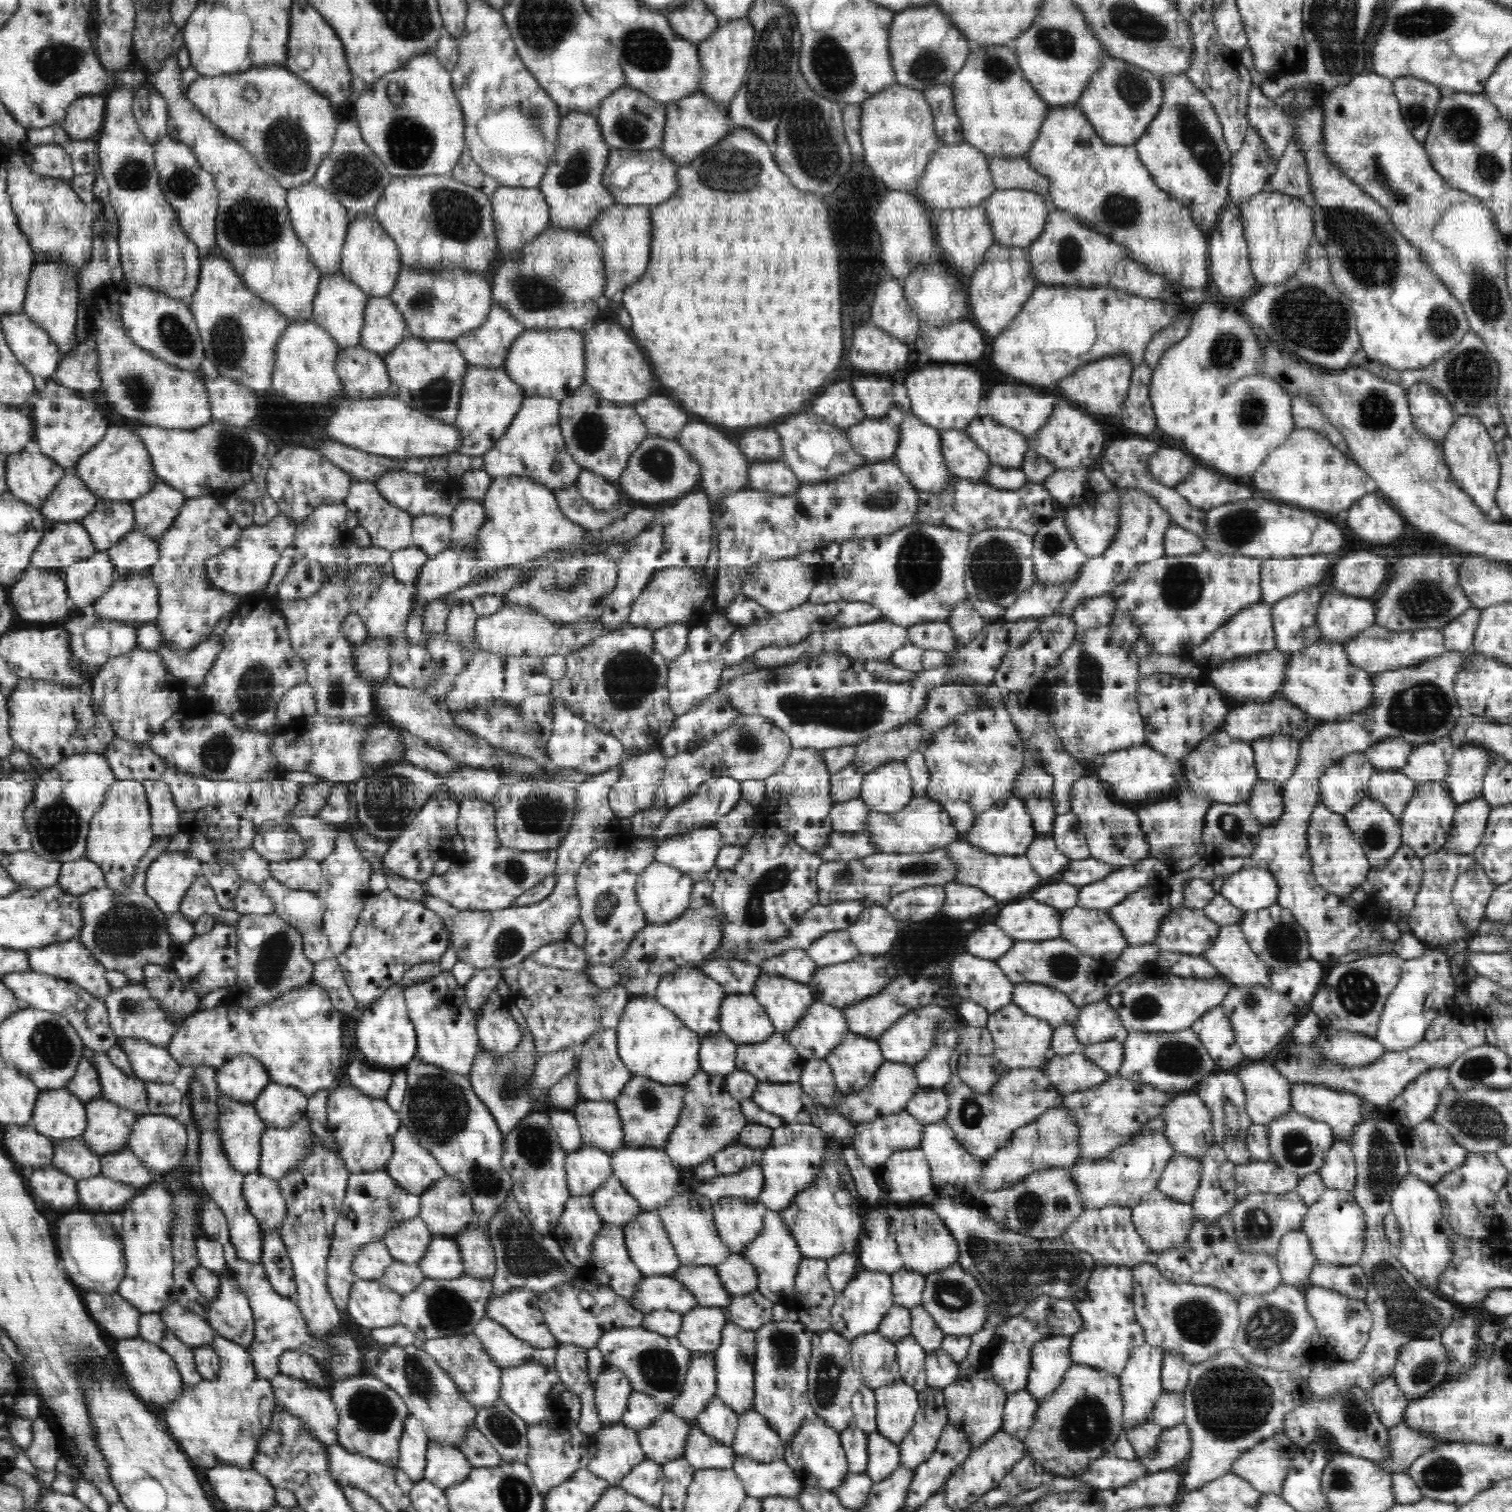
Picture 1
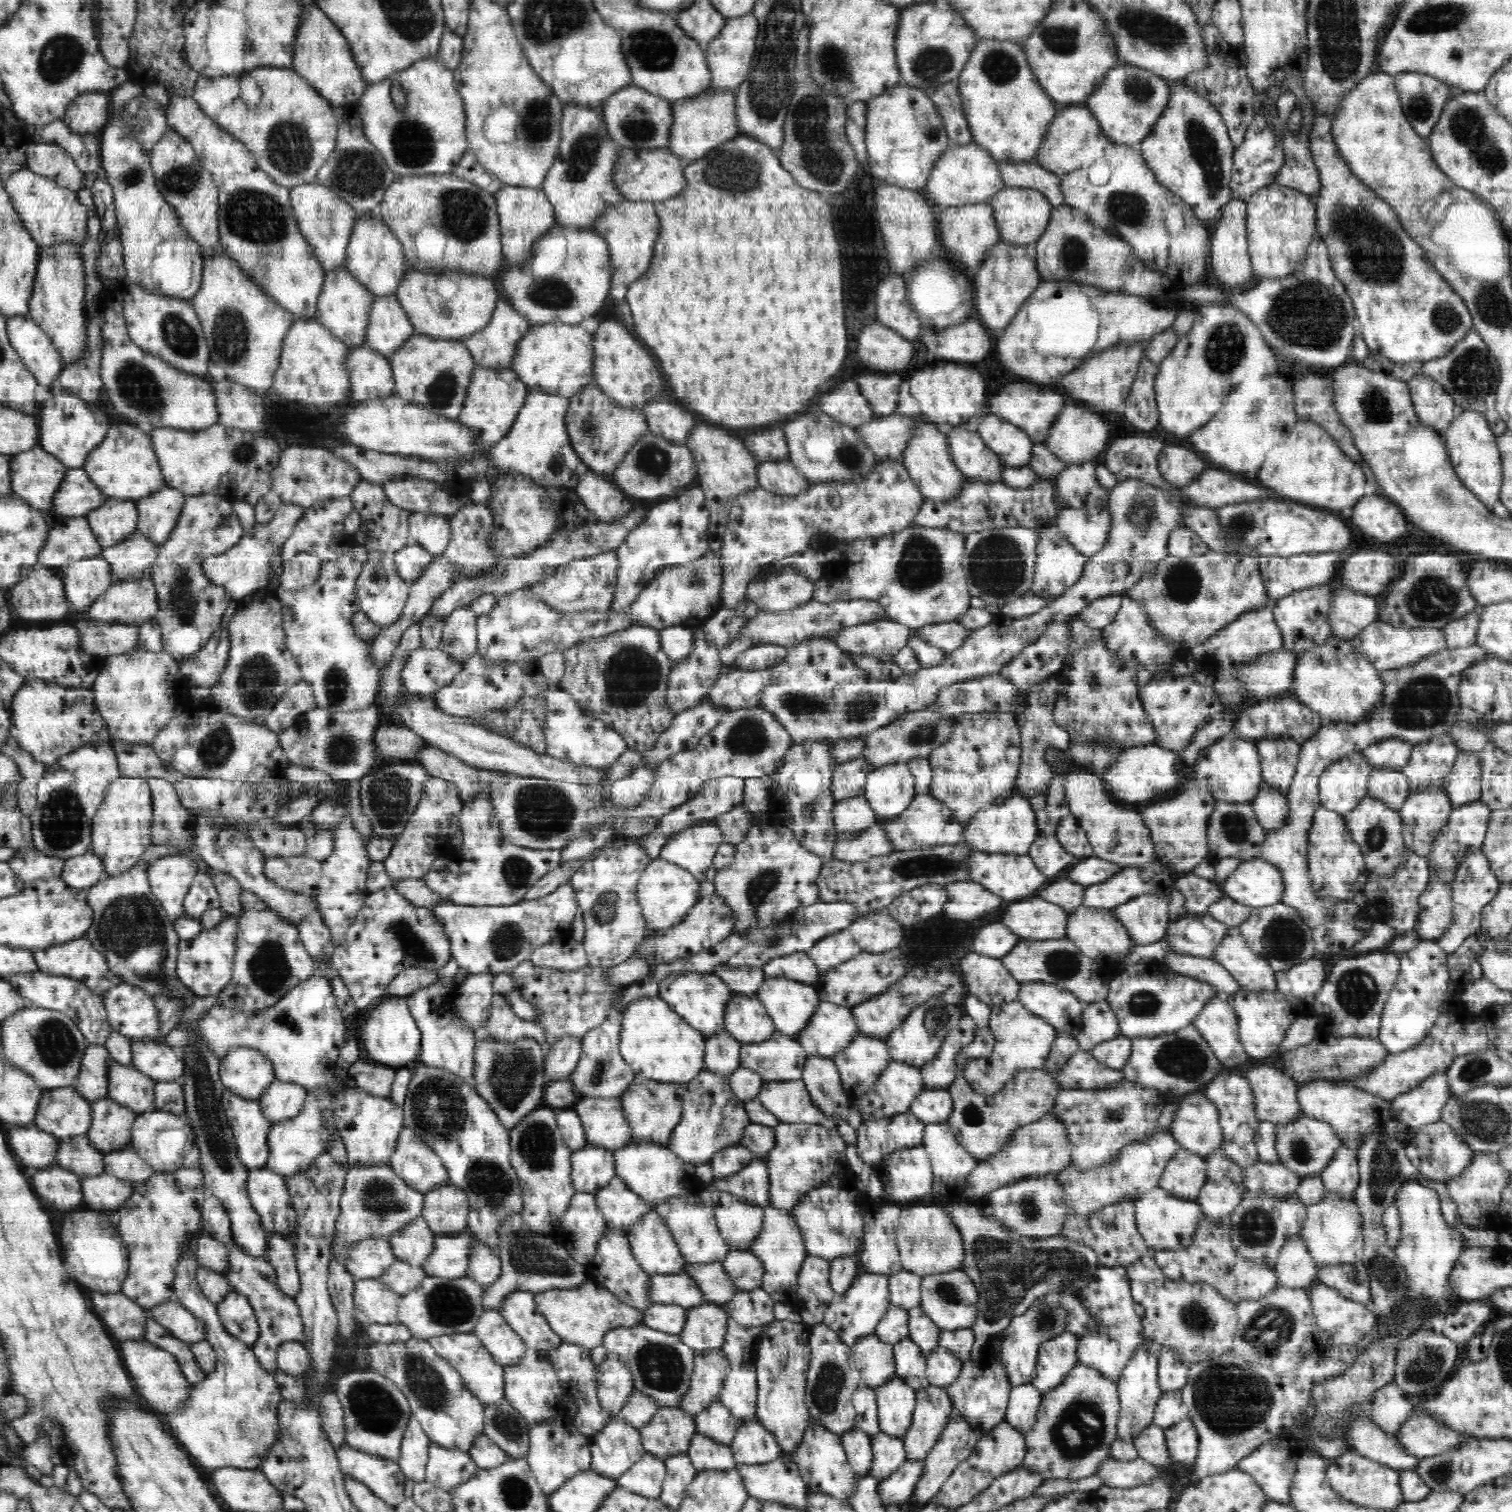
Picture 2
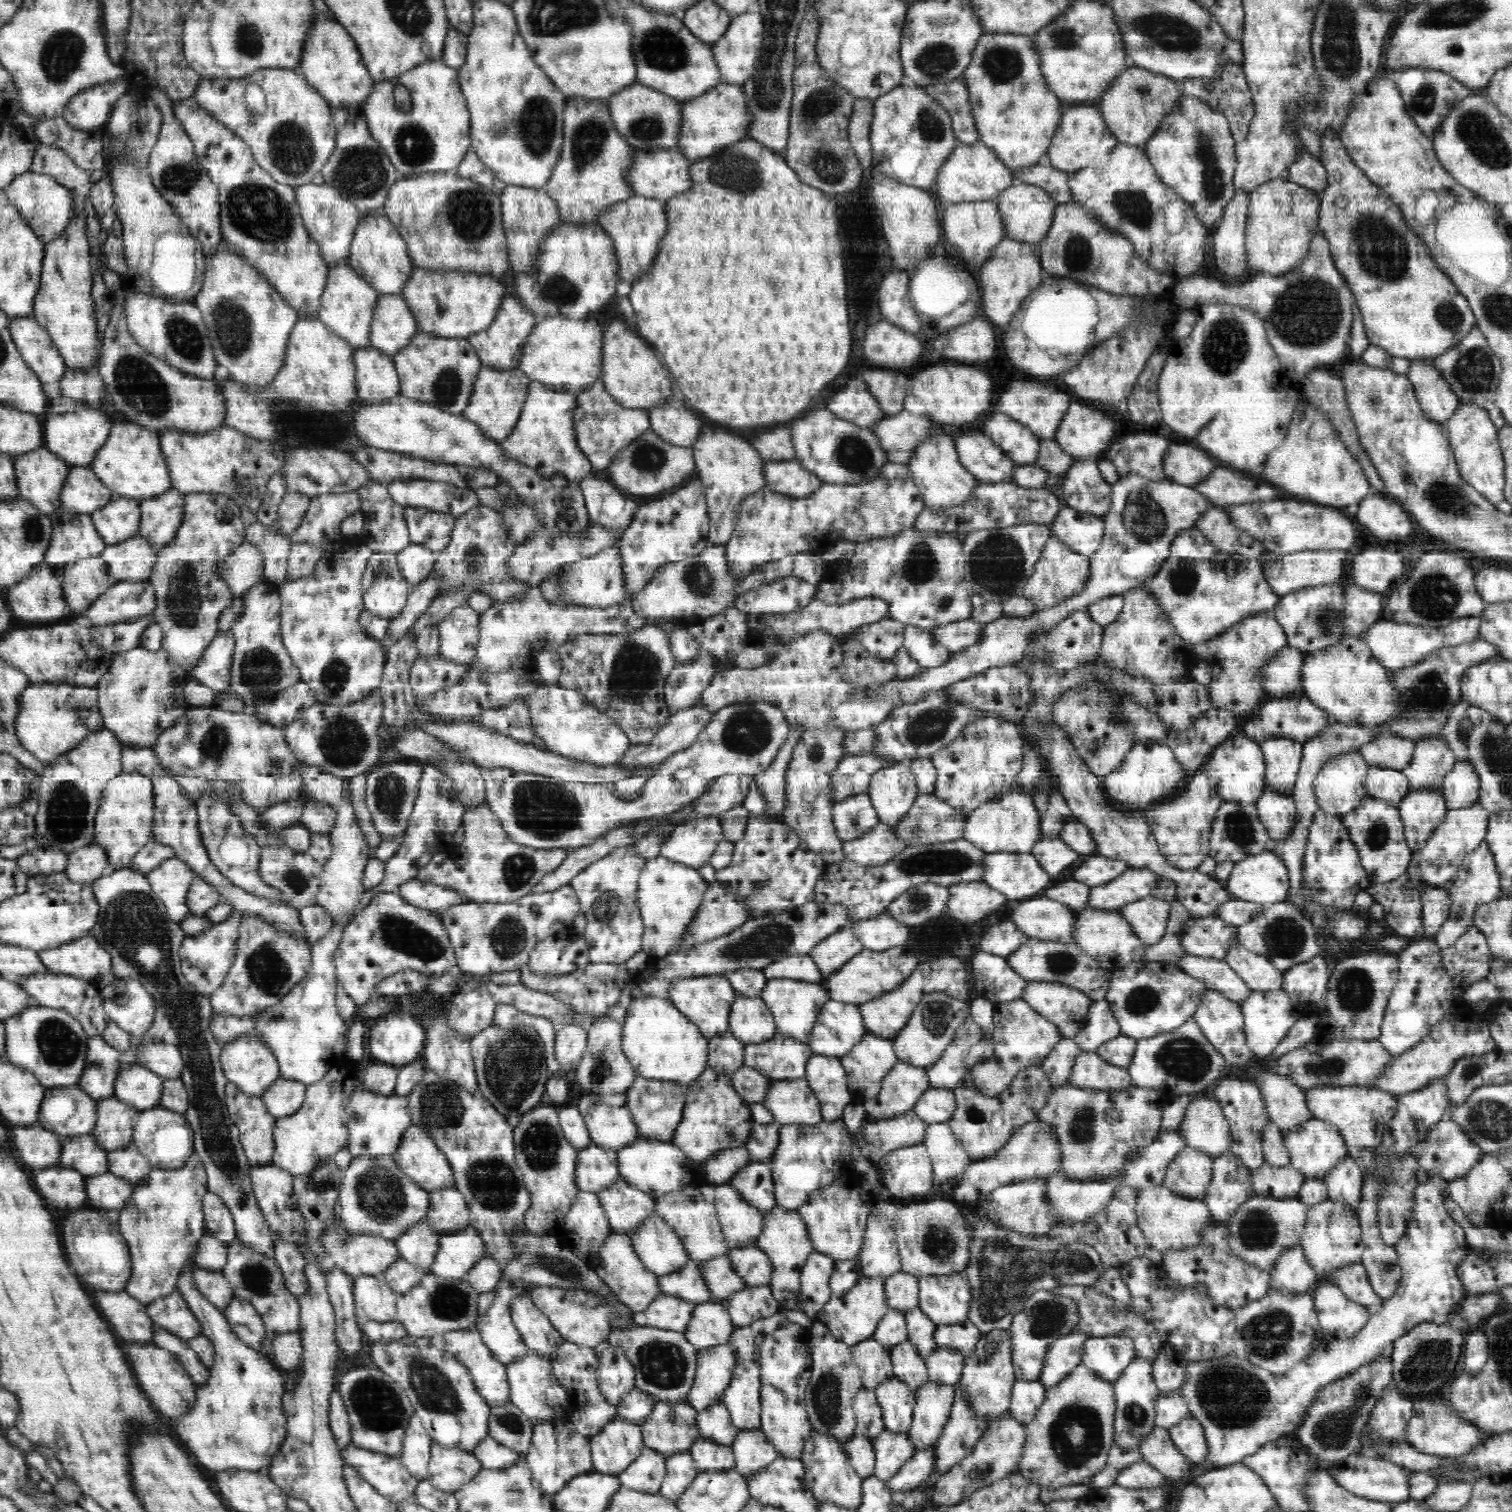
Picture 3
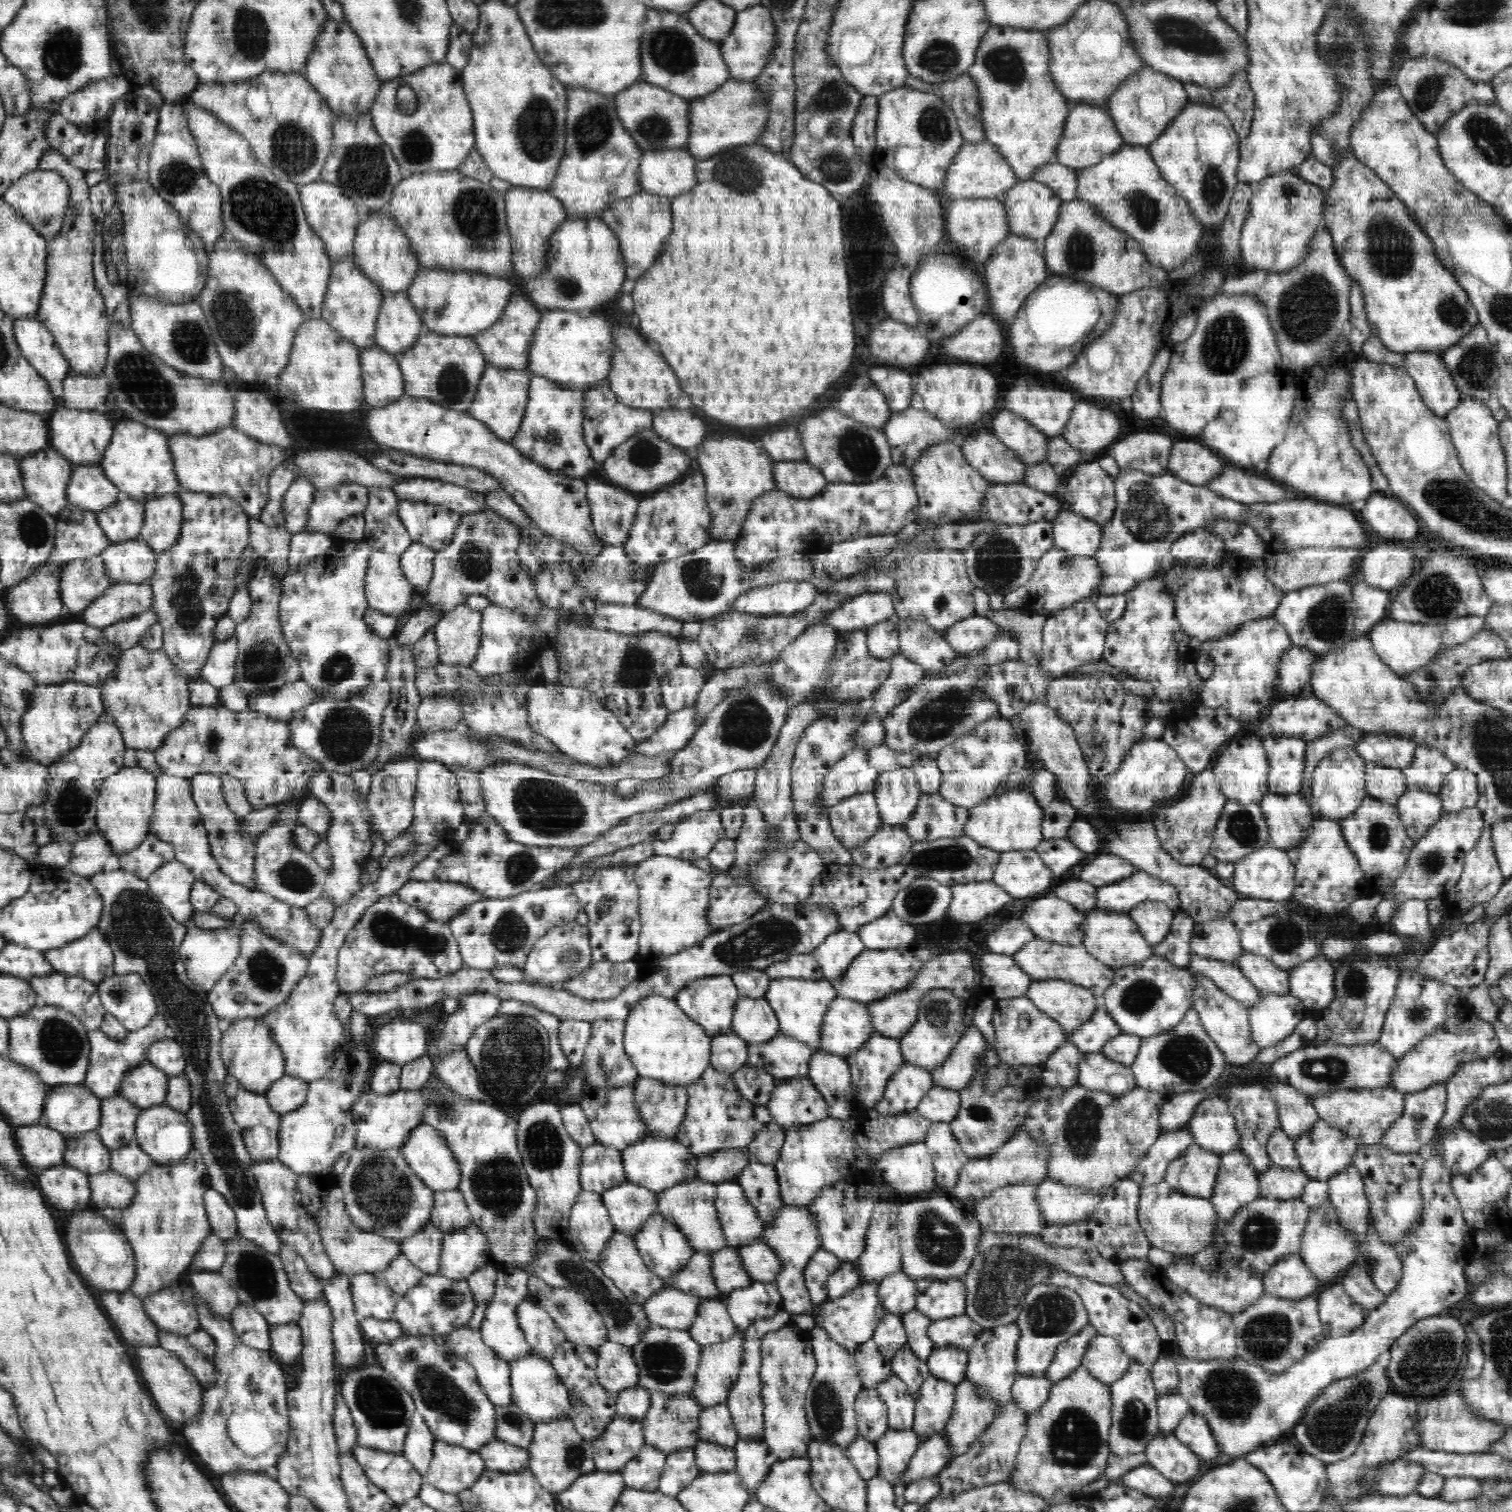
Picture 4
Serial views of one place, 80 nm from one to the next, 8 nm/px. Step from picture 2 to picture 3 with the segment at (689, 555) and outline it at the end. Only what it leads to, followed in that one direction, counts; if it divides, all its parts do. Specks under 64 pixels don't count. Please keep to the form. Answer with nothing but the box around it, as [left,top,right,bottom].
[618,479,709,599]

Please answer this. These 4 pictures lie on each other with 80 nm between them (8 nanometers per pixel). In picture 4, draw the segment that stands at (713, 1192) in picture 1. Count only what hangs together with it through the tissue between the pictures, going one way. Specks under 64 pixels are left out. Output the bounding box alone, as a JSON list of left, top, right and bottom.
[734,1159,783,1223]

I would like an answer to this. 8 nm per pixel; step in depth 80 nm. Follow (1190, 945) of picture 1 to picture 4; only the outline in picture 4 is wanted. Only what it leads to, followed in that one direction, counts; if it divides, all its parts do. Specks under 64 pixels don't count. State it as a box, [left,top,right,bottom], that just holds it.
[1190,919,1244,964]

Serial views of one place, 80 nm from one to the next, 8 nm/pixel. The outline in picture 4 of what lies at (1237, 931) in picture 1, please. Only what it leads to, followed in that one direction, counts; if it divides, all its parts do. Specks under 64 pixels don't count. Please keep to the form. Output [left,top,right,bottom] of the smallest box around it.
[1236,951,1289,996]

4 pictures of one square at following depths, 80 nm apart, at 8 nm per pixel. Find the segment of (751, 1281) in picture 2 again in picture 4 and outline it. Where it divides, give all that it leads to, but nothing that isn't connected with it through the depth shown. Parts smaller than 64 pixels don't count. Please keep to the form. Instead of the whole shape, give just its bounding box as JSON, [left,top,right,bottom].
[739,1241,781,1283]

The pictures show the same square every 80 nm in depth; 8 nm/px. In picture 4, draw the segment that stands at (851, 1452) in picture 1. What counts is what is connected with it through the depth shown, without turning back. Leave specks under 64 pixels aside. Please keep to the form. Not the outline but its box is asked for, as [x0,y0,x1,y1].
[844,1434,879,1481]

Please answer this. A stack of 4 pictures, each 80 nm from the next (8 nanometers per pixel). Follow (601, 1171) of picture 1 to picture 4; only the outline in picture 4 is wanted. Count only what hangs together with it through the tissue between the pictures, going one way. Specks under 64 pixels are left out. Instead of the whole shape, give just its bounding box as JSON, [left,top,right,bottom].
[580,1143,626,1194]

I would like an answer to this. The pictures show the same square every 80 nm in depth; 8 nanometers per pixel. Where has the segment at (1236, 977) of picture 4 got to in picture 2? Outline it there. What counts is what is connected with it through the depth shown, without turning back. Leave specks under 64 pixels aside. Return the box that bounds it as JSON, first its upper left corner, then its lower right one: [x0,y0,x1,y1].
[1159,951,1244,1000]

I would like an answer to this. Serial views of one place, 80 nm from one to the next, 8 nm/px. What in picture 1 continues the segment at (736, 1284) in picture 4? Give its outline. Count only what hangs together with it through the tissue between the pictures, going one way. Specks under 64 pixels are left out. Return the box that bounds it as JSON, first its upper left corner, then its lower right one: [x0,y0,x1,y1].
[671,1264,732,1307]

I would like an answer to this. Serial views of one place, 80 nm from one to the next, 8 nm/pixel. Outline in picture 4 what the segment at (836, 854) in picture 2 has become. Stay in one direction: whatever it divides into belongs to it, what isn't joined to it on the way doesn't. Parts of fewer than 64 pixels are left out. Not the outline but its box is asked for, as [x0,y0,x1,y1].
[850,823,914,870]

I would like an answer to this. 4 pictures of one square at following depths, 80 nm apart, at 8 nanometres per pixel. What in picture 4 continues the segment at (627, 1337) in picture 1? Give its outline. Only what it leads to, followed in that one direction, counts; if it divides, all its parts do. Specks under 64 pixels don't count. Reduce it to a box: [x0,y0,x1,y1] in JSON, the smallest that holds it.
[631,1324,703,1394]

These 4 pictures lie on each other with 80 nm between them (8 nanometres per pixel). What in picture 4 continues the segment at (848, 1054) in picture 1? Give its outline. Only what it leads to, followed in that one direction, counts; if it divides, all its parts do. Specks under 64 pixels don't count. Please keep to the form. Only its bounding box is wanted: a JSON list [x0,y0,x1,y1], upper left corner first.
[845,1033,905,1109]

